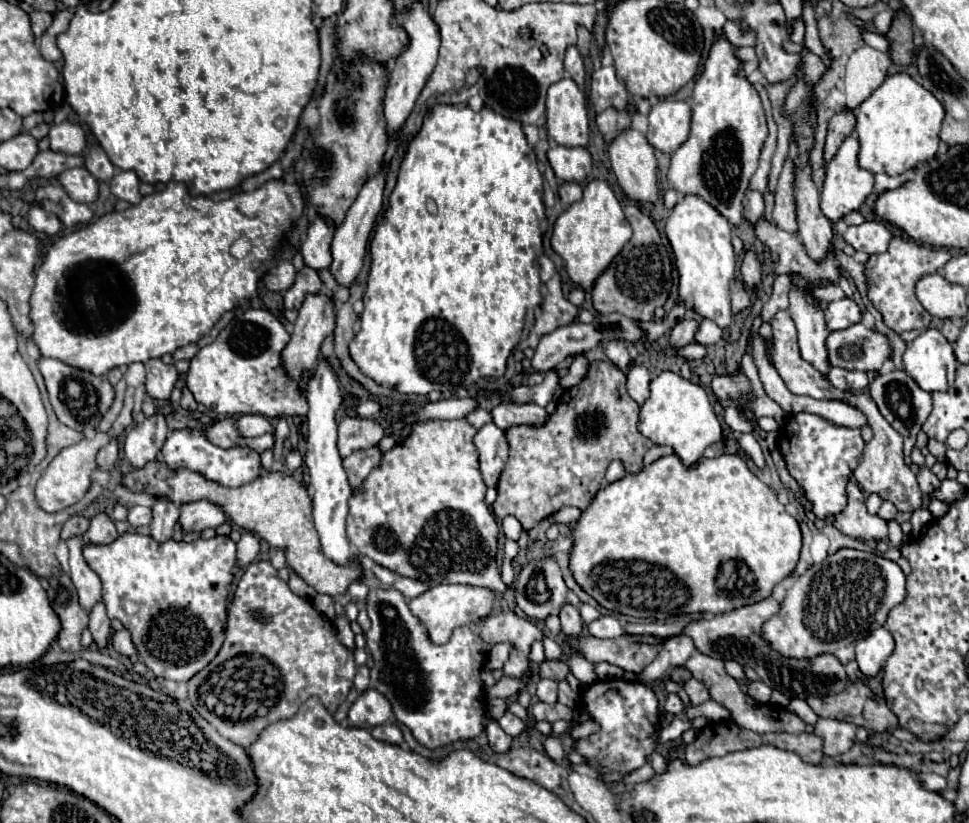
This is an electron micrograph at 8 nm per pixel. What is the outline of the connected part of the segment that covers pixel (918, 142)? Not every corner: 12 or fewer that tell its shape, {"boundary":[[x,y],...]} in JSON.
{"boundary":[[888,75],[856,109],[858,165],[898,175],[936,155],[940,101]]}

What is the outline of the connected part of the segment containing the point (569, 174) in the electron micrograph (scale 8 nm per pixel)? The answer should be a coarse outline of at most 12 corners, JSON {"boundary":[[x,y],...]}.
{"boundary":[[552,145],[548,161],[562,183],[582,183],[592,157],[582,147]]}

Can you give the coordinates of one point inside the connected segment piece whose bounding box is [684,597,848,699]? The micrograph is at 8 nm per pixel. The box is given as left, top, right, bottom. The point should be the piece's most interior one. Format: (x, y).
(737, 635)

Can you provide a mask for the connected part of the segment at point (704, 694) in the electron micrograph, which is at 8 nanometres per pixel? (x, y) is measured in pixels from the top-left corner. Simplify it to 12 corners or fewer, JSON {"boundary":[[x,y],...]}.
{"boundary":[[698,679],[684,683],[692,705],[700,705],[710,699]]}

